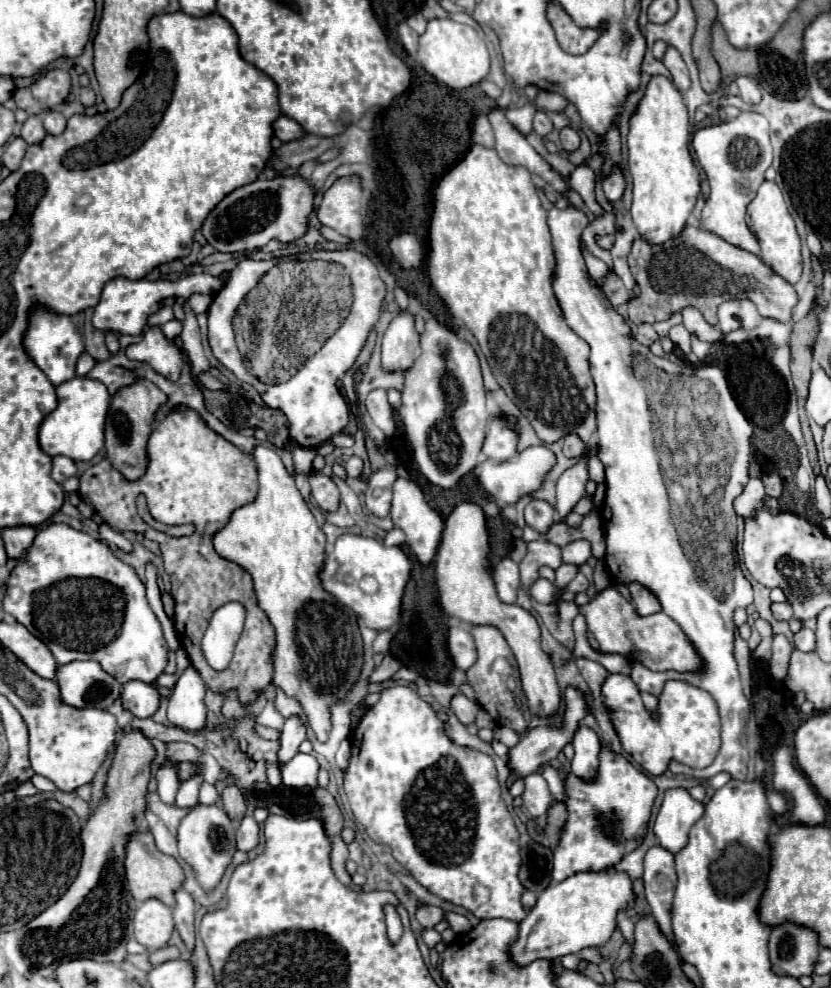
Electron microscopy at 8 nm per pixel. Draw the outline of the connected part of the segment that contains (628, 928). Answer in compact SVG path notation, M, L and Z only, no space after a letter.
M619 911L619 917L617 917L617 927L621 929L621 933L623 933L623 937L629 941L629 943L633 943L633 923L631 923L631 919L627 917L627 913L623 913L623 911Z

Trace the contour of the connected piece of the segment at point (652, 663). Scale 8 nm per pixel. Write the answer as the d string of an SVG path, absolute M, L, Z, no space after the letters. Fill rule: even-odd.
M603 589L595 599L591 599L591 603L581 605L579 613L585 617L587 629L599 641L603 653L619 653L627 659L639 659L653 671L675 669L679 673L685 673L695 671L701 665L693 645L669 615L659 611L641 617L637 615L635 607L627 599L623 599L623 595L615 589Z

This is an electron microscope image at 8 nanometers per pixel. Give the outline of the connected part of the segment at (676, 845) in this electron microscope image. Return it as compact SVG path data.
M687 789L667 791L653 827L657 843L673 855L679 853L689 841L689 829L703 811L703 803L695 801Z

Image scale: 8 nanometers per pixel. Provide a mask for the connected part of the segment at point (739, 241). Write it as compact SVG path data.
M741 113L733 121L695 131L693 149L697 161L703 165L711 193L703 207L703 225L707 231L719 235L727 243L749 253L759 253L759 243L745 223L747 203L755 197L757 187L765 181L765 169L771 165L773 151L769 141L769 123L759 113Z

